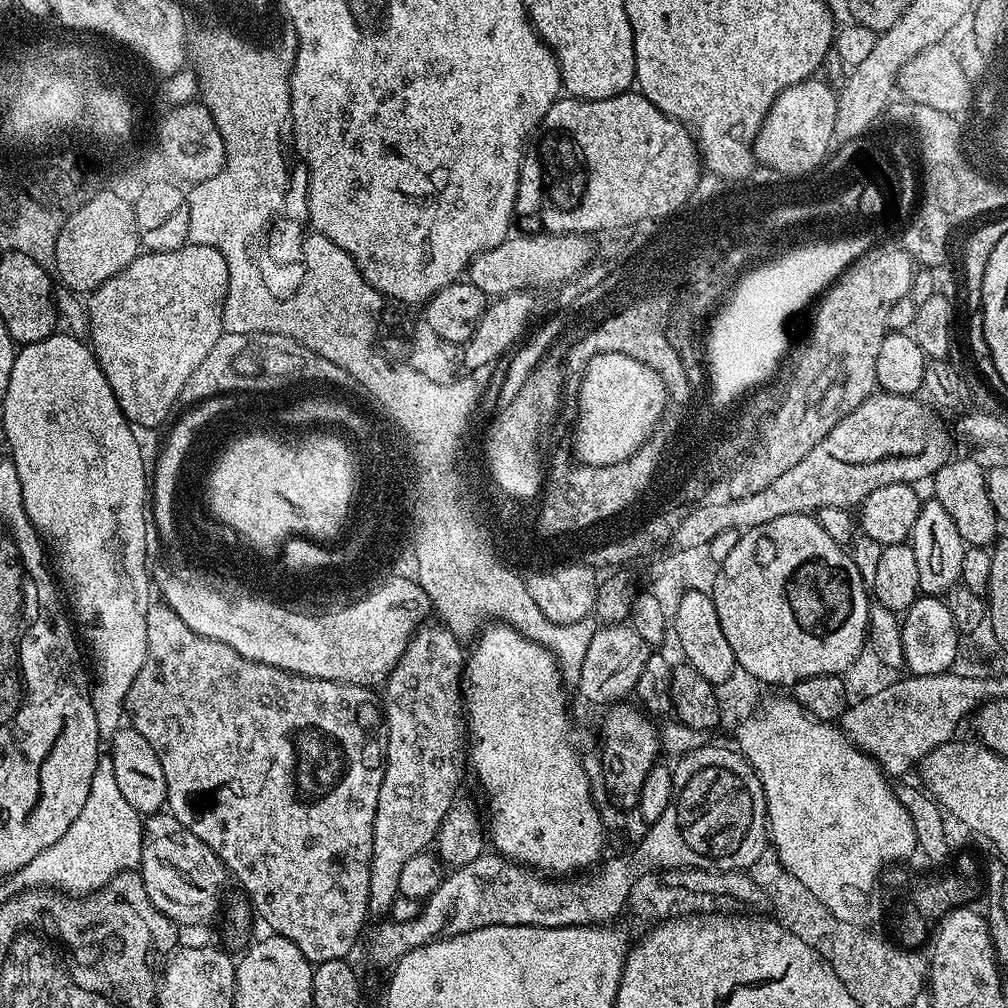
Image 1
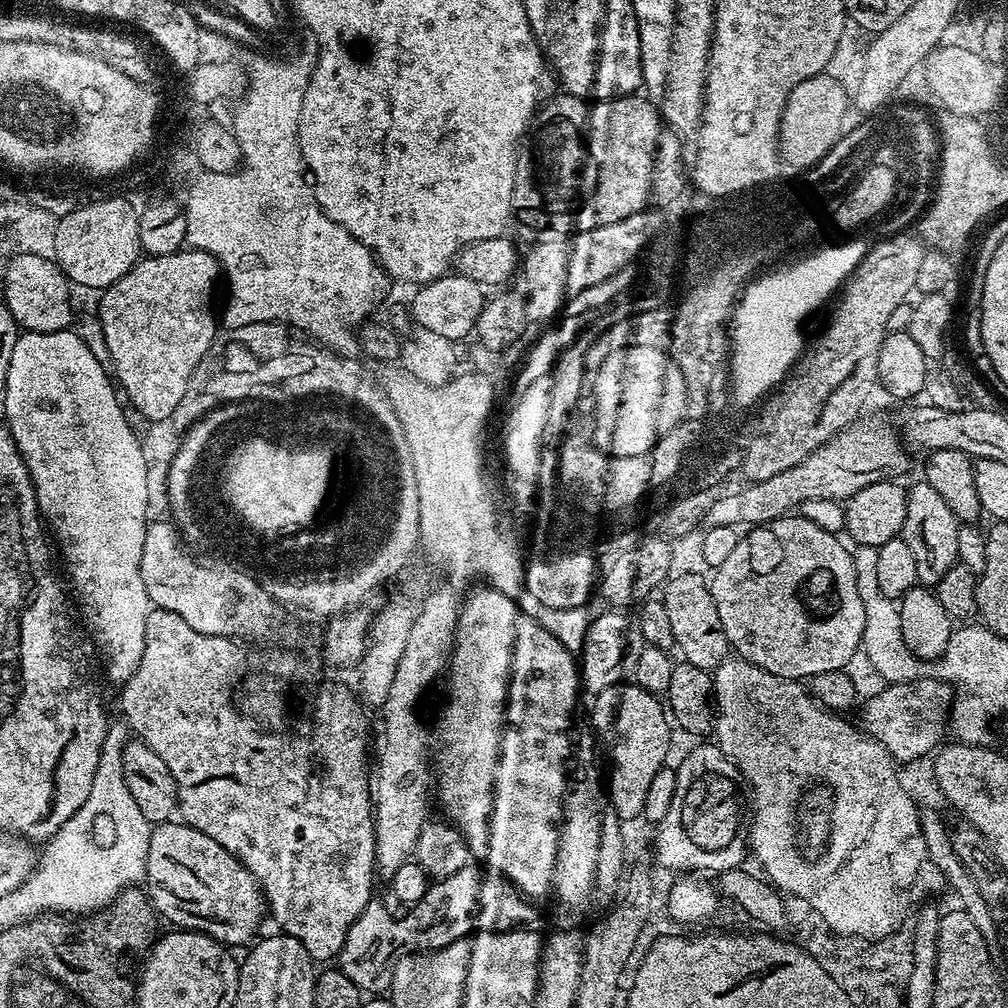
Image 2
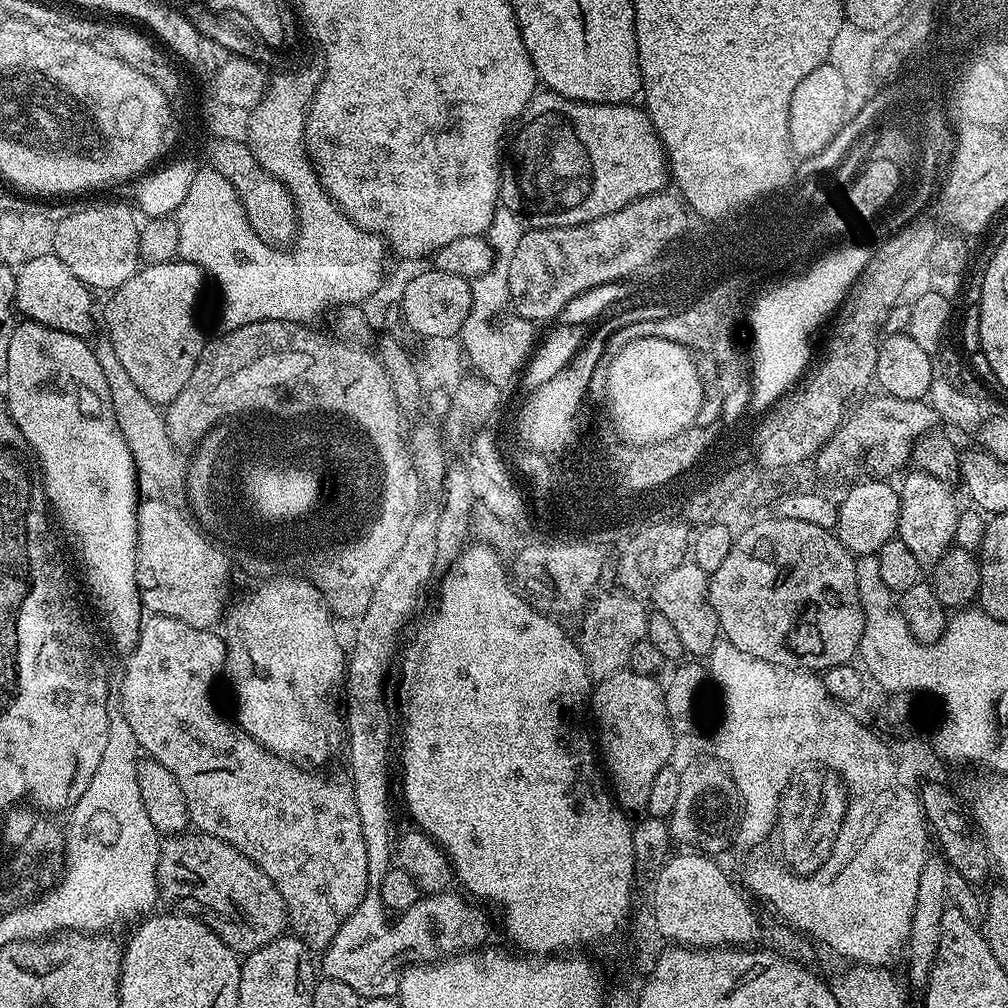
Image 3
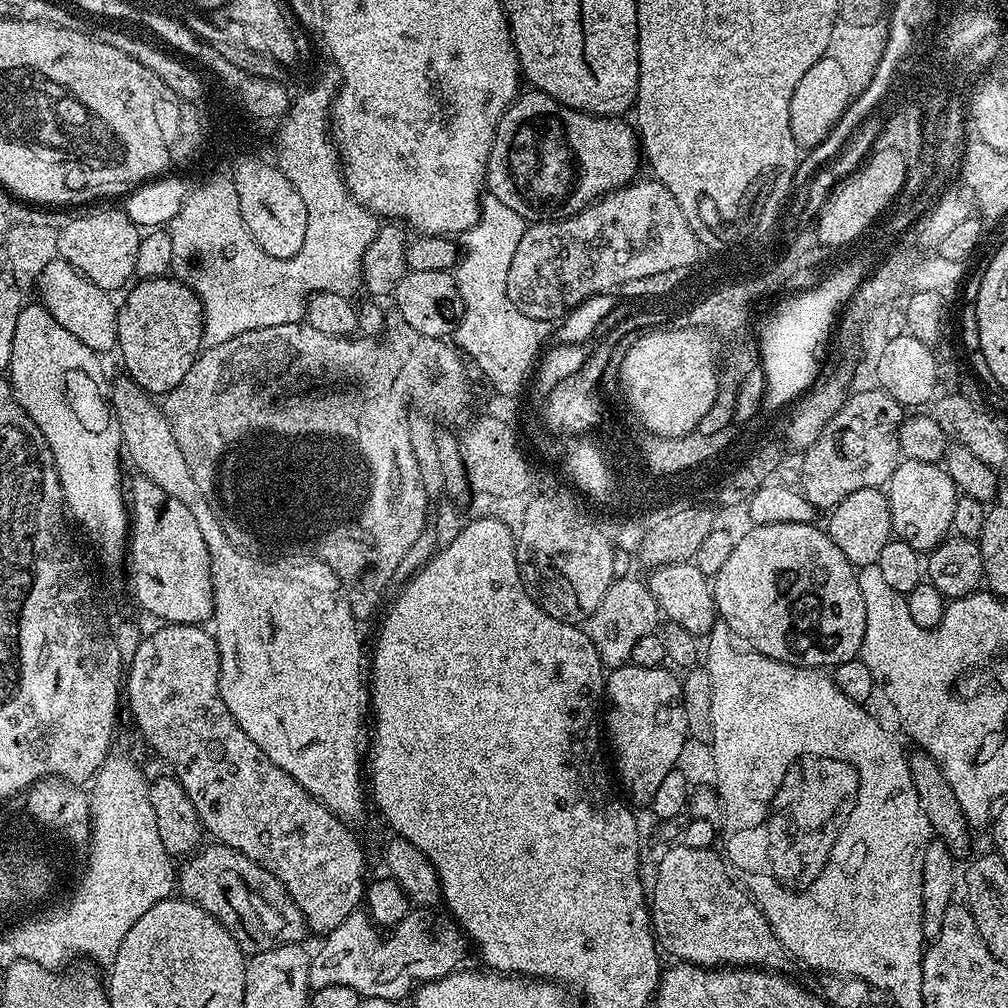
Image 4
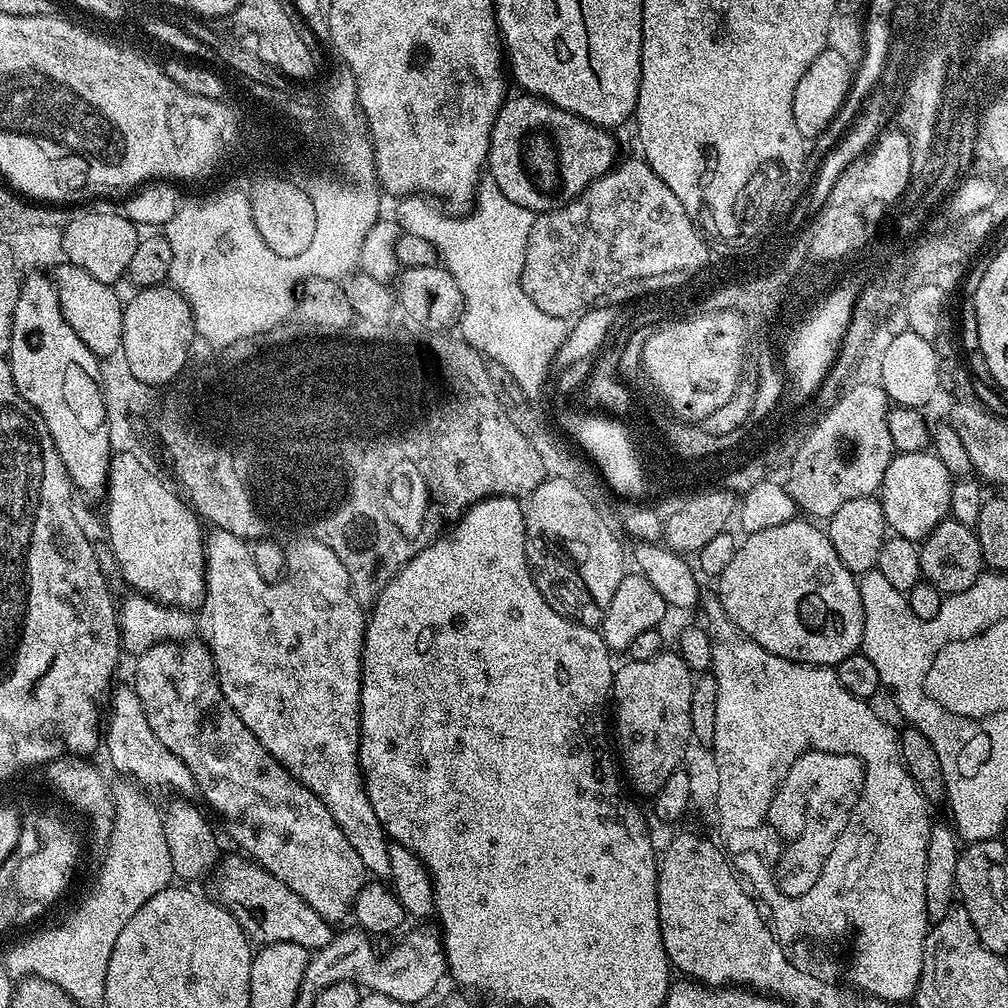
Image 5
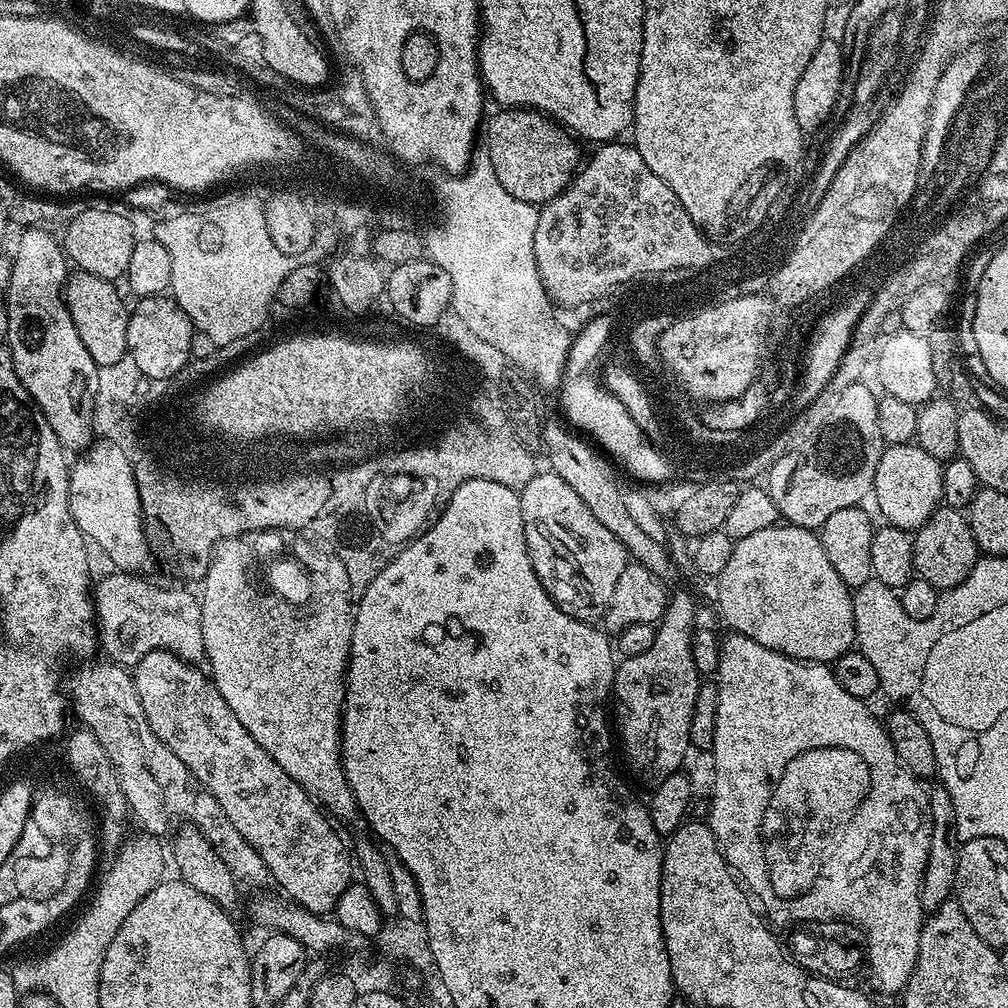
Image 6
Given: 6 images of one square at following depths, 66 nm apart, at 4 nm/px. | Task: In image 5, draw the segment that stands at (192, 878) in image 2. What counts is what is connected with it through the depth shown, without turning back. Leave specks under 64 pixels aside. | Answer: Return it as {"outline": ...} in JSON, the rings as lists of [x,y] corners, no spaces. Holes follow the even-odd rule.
{"outline":[[[228,856],[219,861],[214,872],[216,876],[217,901],[224,905],[235,920],[242,926],[249,939],[256,944],[277,944],[292,942],[309,952],[325,948],[334,935],[333,925],[322,918],[285,883],[274,878],[255,861],[241,856]]]}

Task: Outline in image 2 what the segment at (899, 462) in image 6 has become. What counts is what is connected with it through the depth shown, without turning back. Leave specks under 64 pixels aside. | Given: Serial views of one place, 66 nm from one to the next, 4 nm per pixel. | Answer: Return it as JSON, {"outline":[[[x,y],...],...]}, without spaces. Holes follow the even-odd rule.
{"outline":[[[917,482],[906,492],[908,501],[906,502],[906,518],[904,519],[904,530],[902,538],[906,546],[910,546],[910,551],[914,557],[914,570],[916,571],[917,581],[924,586],[934,586],[958,563],[958,530],[961,521],[946,506],[946,501],[935,492],[934,486],[923,482]]]}

